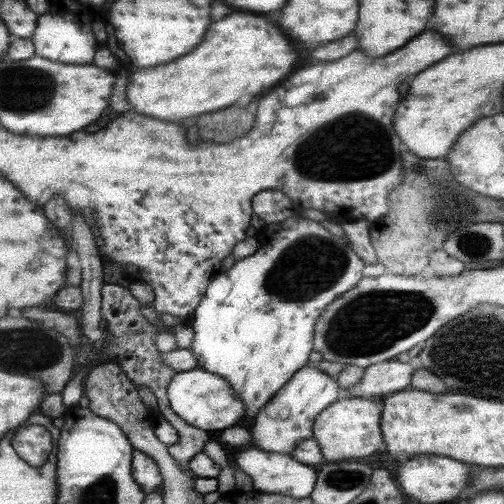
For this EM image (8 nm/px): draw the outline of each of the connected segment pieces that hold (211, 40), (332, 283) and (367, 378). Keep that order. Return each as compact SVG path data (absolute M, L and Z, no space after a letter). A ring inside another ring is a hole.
M232 14L220 22L210 26L210 34L206 34L206 42L186 54L186 58L178 58L178 62L170 62L166 66L142 68L130 78L130 108L142 116L158 118L164 122L180 122L186 118L214 112L226 106L232 106L244 94L260 94L294 72L296 52L290 40L270 22L260 16L250 14ZM154 84L160 88L158 100L174 100L174 102L152 102Z
M300 214L286 218L281 223L266 223L260 229L257 237L258 250L247 258L237 260L230 270L222 271L215 277L210 282L209 289L206 290L202 301L196 308L196 312L188 320L188 324L194 332L194 341L192 341L190 350L194 352L200 368L209 371L210 374L221 375L222 378L226 379L226 382L229 382L238 399L241 399L241 402L244 402L244 406L246 406L246 418L254 418L258 414L258 410L261 410L262 406L269 404L278 392L292 380L294 373L309 364L308 358L310 358L310 354L313 351L316 327L325 312L326 306L337 301L345 293L349 293L351 289L354 289L362 281L362 268L364 268L361 255L354 254L350 250L350 245L346 238L331 234L319 222L304 218Z
M396 358L374 363L364 369L360 384L356 382L346 391L357 398L384 398L408 388L417 368L421 366L416 361L404 363Z

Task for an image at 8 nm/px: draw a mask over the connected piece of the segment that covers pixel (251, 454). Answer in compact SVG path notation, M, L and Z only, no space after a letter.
M246 450L242 454L236 456L236 464L252 478L253 490L266 494L283 494L301 499L308 498L317 486L318 469L315 466L298 462L291 455L286 454L270 454L270 452L262 452L262 450Z

